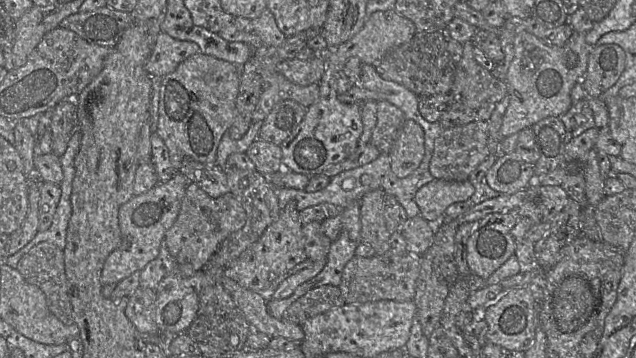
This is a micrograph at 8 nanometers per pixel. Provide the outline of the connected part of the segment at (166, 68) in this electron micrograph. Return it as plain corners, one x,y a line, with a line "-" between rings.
161,31
145,64
145,70
150,77
163,78
175,71
181,62
198,53
200,53
198,44
174,39

